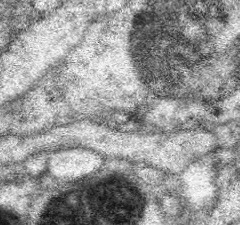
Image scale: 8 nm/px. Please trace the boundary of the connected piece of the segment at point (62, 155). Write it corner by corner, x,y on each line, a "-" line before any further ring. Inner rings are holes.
64,148
64,150
52,150
48,154
46,172
52,174
52,178
70,182
80,180
82,176
90,176
90,172
96,172
102,168
104,160
100,154
88,150
88,148

